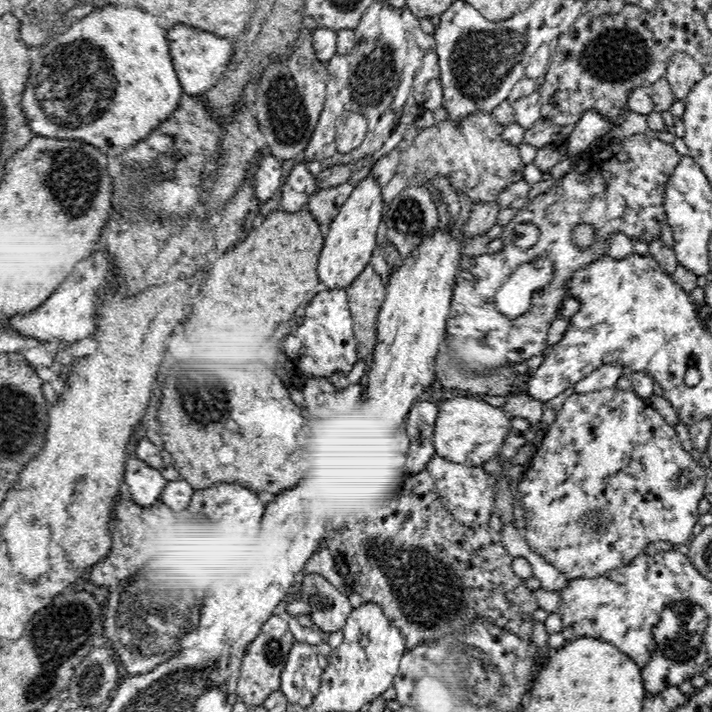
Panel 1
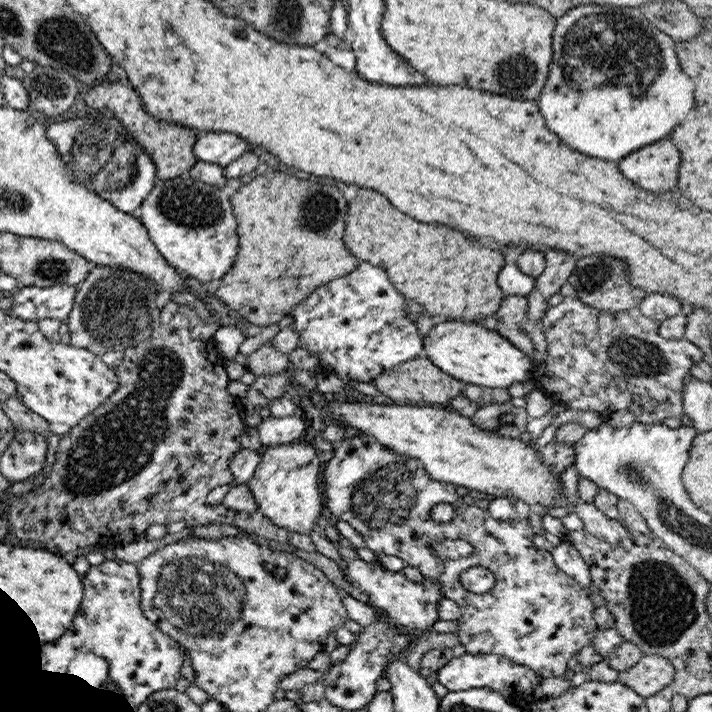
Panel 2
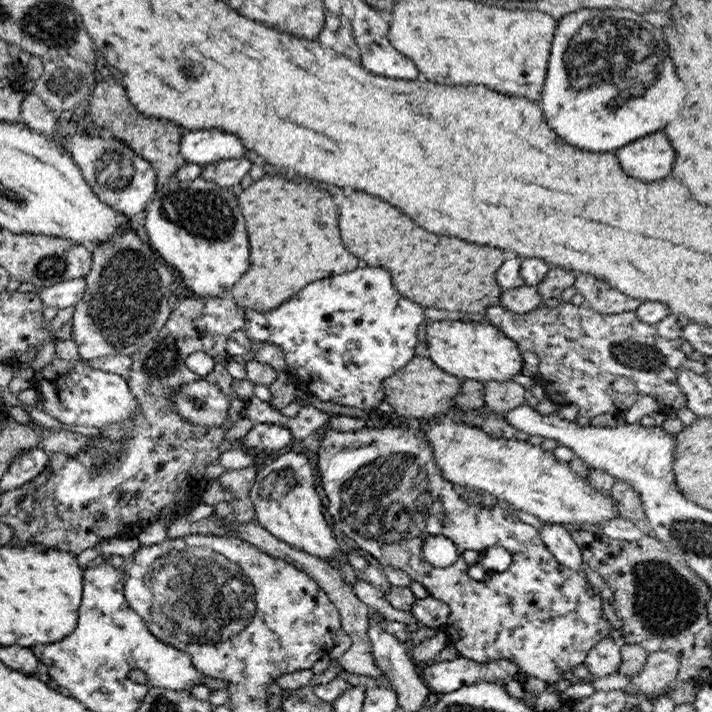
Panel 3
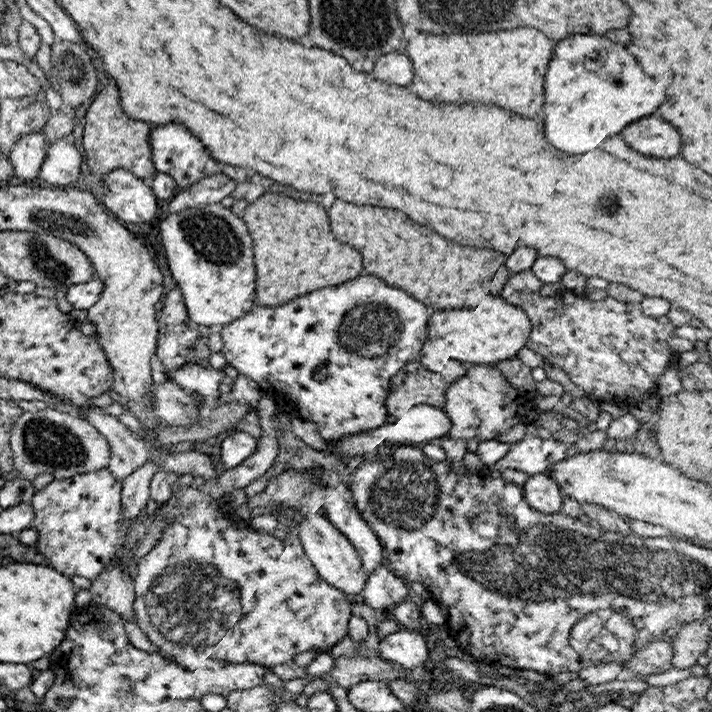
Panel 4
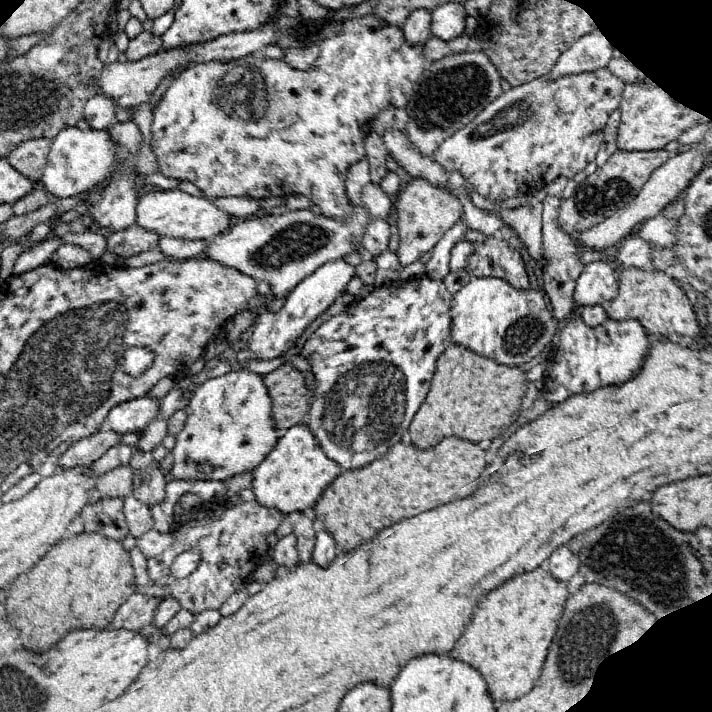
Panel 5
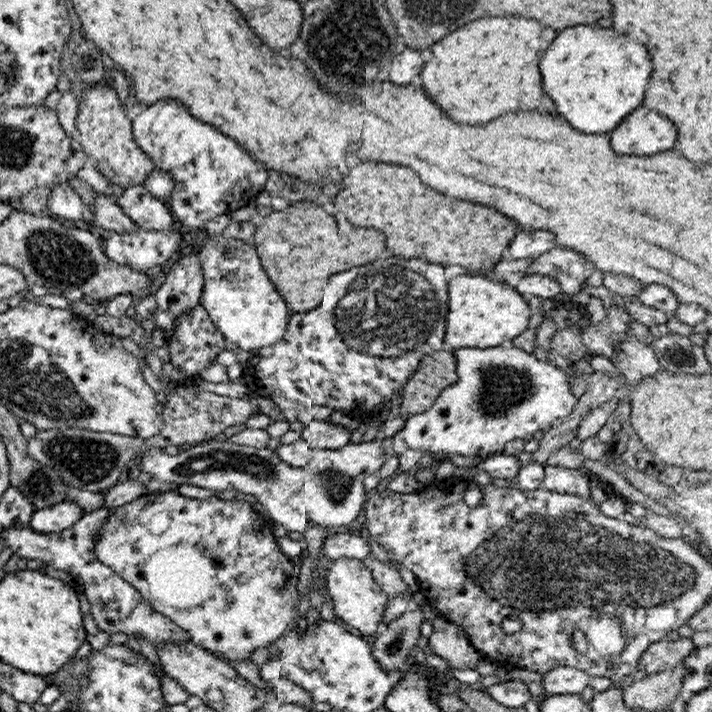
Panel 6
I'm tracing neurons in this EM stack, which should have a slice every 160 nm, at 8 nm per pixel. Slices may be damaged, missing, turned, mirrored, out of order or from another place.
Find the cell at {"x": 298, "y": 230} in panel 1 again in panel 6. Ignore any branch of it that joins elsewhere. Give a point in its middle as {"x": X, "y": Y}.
{"x": 418, "y": 223}

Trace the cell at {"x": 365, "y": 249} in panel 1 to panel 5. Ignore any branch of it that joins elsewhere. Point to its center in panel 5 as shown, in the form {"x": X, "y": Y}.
{"x": 293, "y": 474}

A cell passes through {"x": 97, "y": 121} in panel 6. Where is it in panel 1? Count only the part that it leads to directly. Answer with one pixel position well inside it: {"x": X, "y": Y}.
{"x": 140, "y": 534}

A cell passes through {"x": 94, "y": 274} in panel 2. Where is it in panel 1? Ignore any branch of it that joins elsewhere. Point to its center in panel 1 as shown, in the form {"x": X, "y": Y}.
{"x": 314, "y": 596}

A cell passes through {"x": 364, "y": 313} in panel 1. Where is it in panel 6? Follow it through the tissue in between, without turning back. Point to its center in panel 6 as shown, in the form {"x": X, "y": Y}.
{"x": 437, "y": 370}

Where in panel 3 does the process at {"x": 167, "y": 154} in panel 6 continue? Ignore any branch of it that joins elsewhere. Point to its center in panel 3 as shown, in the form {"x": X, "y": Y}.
{"x": 199, "y": 147}

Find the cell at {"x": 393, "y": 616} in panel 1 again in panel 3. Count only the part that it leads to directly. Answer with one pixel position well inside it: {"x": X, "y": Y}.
{"x": 119, "y": 483}

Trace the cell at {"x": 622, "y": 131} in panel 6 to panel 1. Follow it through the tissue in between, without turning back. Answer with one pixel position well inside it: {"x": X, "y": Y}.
{"x": 200, "y": 59}

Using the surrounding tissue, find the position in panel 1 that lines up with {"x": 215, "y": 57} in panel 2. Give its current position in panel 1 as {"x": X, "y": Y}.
{"x": 52, "y": 495}

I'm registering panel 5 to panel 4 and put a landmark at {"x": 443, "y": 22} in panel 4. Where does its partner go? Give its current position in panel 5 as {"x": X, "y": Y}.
{"x": 577, "y": 629}

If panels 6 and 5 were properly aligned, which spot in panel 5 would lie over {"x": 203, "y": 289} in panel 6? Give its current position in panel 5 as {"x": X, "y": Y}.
{"x": 506, "y": 293}

